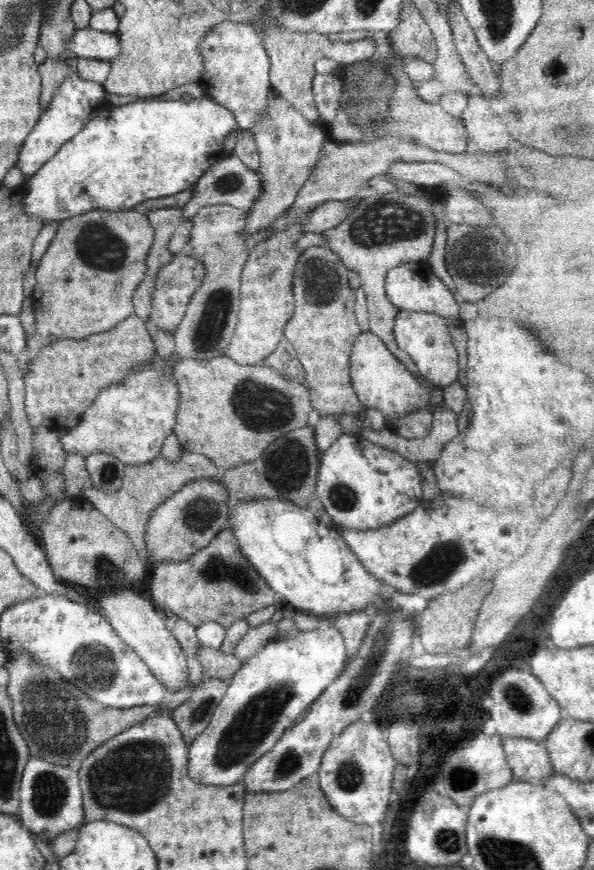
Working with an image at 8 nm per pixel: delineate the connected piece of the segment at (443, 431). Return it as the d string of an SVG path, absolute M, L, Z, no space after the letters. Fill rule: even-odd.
M430 386L431 391L429 392L431 411L433 412L432 426L424 436L424 438L404 438L394 434L389 428L384 428L381 430L373 430L370 427L366 427L362 424L359 430L359 435L364 437L366 440L372 441L374 444L379 444L380 446L387 448L388 450L398 453L400 456L407 458L414 462L430 462L435 461L439 456L444 447L456 438L458 435L458 421L457 414L454 413L446 403L444 403L444 392L441 387Z

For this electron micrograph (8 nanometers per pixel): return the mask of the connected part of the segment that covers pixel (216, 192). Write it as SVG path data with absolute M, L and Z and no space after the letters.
M230 153L216 161L196 181L192 200L182 207L182 218L191 220L201 209L214 206L232 206L238 209L251 209L262 192L260 175L252 172L236 155Z

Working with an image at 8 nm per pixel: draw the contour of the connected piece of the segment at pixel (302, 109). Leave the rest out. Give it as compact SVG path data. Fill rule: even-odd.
M262 19L261 22L263 22L261 28L265 32L262 40L270 61L269 82L272 91L284 101L288 101L292 108L295 108L308 122L314 124L320 120L320 113L318 113L313 94L313 81L317 76L318 60L330 58L343 67L370 59L378 53L371 38L350 43L332 42L325 34L297 33L288 31L286 27L276 25L276 23L270 25L270 23L266 23L266 19Z

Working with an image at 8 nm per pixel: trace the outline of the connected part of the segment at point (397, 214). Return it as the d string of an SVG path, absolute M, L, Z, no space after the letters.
M399 191L374 193L363 199L353 197L344 201L331 201L312 210L302 224L306 232L320 233L327 239L325 246L344 261L348 270L358 273L360 287L366 293L369 331L379 336L389 351L414 376L421 376L416 363L398 347L392 331L398 309L386 296L385 280L391 268L404 262L424 261L430 256L436 232L436 217L430 200L441 204L440 196L418 198Z

